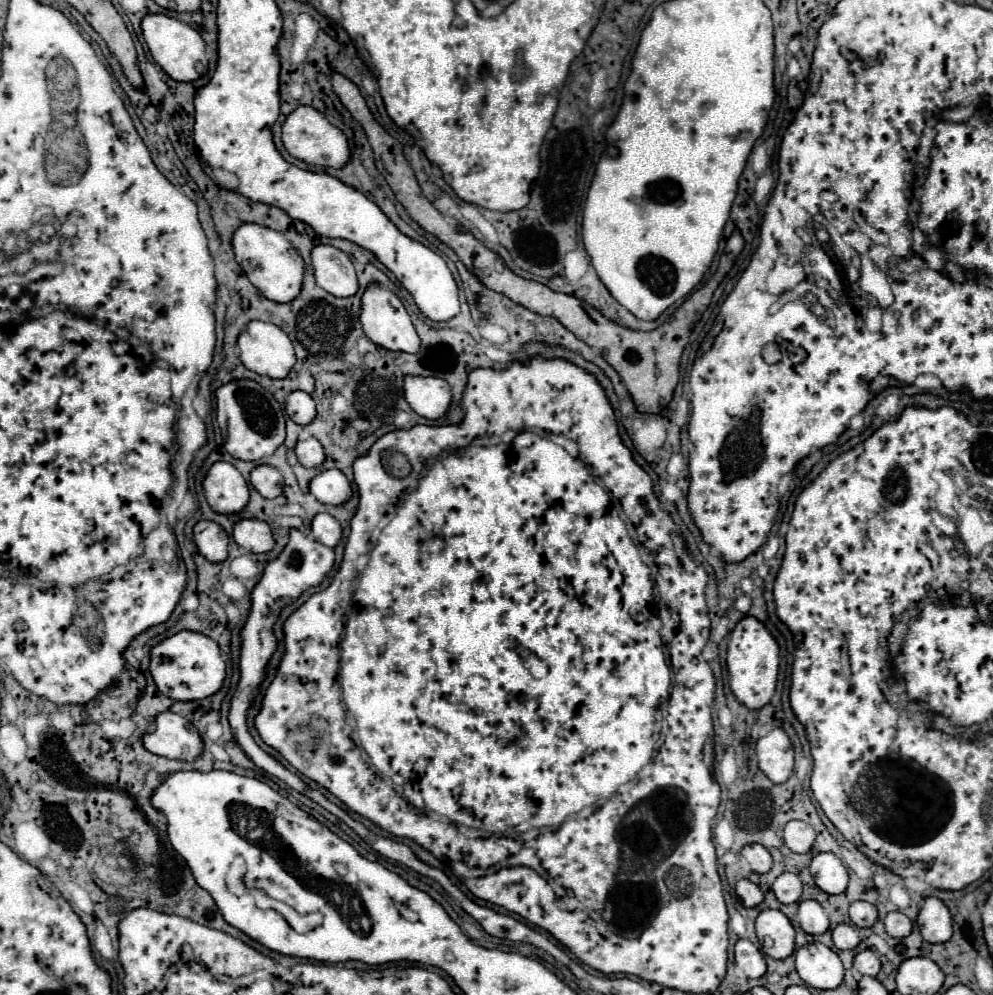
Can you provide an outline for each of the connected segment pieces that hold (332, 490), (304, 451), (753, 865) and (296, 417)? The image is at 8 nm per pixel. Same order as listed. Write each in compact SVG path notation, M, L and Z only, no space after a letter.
M326 470L320 472L312 482L310 482L310 492L320 500L322 504L344 504L352 498L352 486L348 478L340 470Z
M316 438L300 440L296 444L296 456L298 456L298 462L302 466L306 466L306 468L316 468L316 466L320 466L326 460L324 448L322 448L322 444Z
M748 844L748 846L744 846L742 858L748 862L752 872L766 874L772 868L772 856L762 844Z
M296 390L296 392L292 392L288 396L286 412L288 412L292 422L306 426L306 424L310 424L316 418L316 404L314 404L310 394Z

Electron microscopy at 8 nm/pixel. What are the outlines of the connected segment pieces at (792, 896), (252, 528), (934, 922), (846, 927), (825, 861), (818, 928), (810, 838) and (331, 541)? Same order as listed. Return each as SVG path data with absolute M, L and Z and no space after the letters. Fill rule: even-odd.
M784 872L776 878L774 886L772 886L776 898L782 902L782 904L794 904L800 900L802 896L802 880L796 876L796 874L790 874L790 872Z
M240 520L234 526L234 540L252 554L264 554L274 548L272 530L262 520Z
M926 898L918 914L918 928L922 938L930 944L948 942L952 936L952 916L946 904L938 898Z
M838 924L832 930L832 940L838 950L854 950L862 942L856 926L850 926L850 924Z
M820 852L810 864L816 886L826 894L842 894L848 886L848 870L832 852Z
M804 900L798 906L798 924L806 934L820 936L830 928L824 908L816 900Z
M792 820L790 824L784 826L784 844L796 854L810 852L814 840L816 840L816 832L806 822Z
M318 514L314 520L312 520L312 526L310 526L314 538L328 546L328 548L336 548L338 542L342 540L342 528L338 524L336 518L332 518L330 514Z

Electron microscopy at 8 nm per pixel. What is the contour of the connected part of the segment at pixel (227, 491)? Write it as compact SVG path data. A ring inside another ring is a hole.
M216 462L206 480L204 494L208 504L218 514L242 512L250 500L250 490L242 474L228 462Z

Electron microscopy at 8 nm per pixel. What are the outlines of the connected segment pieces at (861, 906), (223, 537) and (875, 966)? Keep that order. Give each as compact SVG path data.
M854 902L850 906L850 920L858 928L872 928L874 922L878 920L878 910L870 902Z
M198 522L194 526L194 542L200 548L200 554L210 562L224 562L228 558L230 536L216 522Z
M860 950L854 958L854 968L862 974L862 976L876 976L880 972L880 958L876 956L874 950Z

